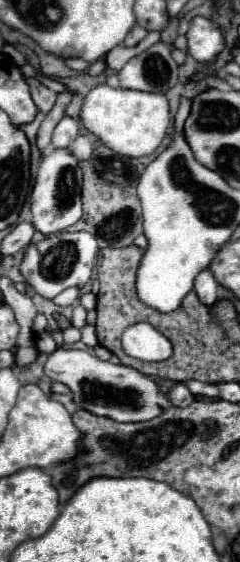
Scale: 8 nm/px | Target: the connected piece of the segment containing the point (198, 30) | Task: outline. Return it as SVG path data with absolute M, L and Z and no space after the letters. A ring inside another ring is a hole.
M193 18L187 32L189 48L187 52L199 62L213 62L223 48L223 36L219 28L205 18Z

